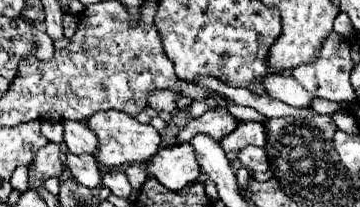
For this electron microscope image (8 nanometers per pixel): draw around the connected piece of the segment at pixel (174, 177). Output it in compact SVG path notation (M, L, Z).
M181 143L159 149L149 161L149 175L153 175L167 189L179 191L201 177L201 167L193 147L189 143Z

